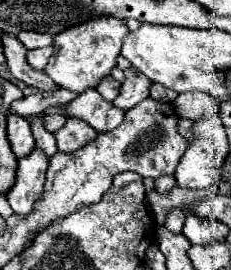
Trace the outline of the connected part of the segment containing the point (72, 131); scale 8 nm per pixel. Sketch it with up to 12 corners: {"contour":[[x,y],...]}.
{"contour":[[79,118],[55,132],[57,152],[75,152],[97,138]]}

